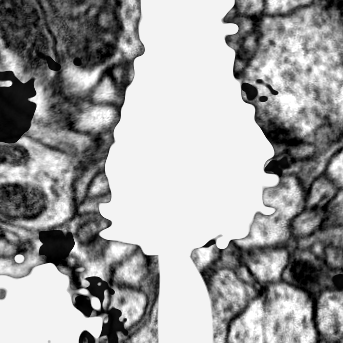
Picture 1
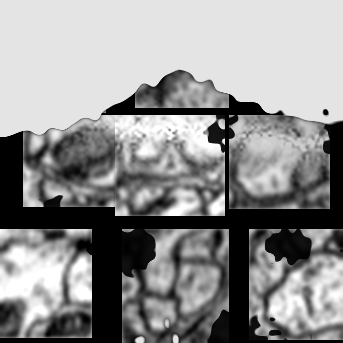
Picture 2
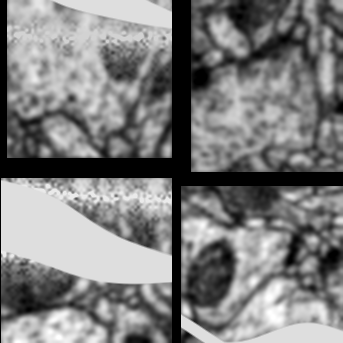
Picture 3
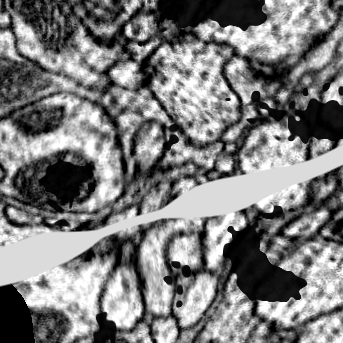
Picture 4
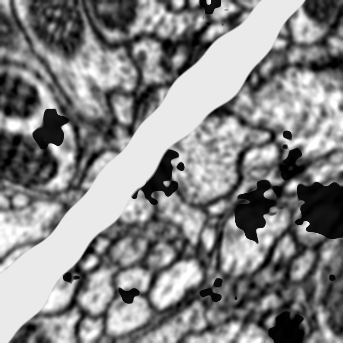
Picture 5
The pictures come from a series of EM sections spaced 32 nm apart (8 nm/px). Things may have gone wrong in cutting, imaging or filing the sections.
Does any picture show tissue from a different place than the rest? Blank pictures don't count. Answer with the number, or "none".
3

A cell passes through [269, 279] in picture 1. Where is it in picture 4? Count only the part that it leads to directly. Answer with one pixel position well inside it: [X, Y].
[311, 223]

